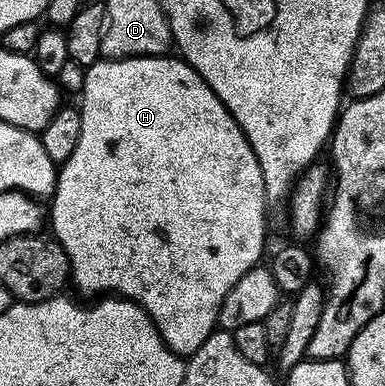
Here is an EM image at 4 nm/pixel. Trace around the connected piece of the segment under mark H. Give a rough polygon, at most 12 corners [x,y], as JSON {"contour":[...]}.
{"contour":[[181,56],[87,68],[48,225],[195,353],[263,260],[260,163]]}

